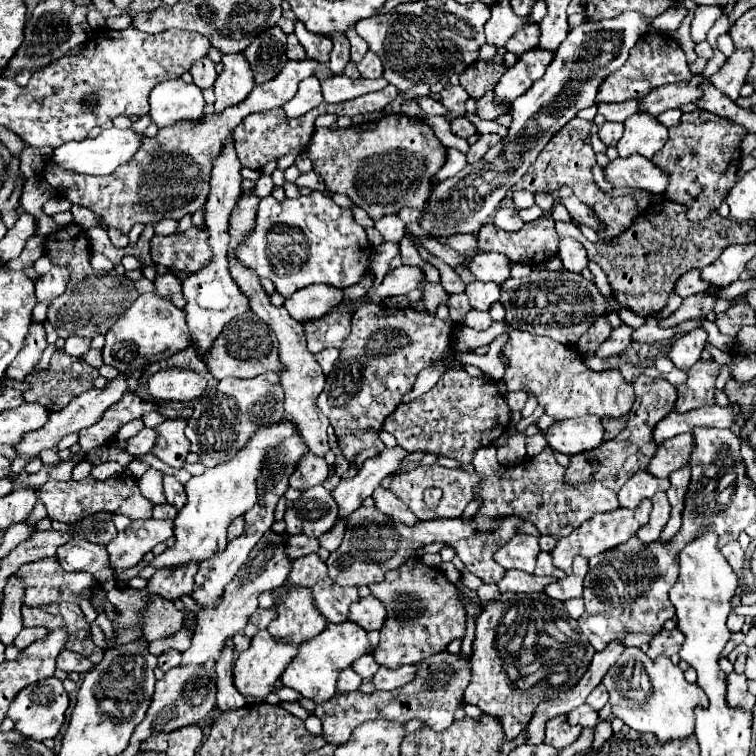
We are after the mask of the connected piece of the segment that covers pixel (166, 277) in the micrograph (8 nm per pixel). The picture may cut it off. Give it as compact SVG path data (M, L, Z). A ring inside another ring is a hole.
M172 273L156 275L154 287L156 287L156 295L158 295L158 297L170 297L170 295L174 295L174 293L180 293L180 281L178 281L178 277L172 275Z

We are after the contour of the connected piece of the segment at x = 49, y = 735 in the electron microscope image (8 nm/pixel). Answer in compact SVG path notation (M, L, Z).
M48 677L42 679L34 685L28 685L16 695L16 699L10 703L10 709L6 717L14 721L14 729L20 731L24 737L44 741L44 739L54 739L64 723L64 713L68 709L68 693L62 687L62 681L58 677Z

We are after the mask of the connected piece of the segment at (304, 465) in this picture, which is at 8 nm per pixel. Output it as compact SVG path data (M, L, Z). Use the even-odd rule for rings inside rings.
M308 451L296 465L292 477L290 477L290 487L296 487L300 491L306 491L308 487L320 485L328 477L328 463Z

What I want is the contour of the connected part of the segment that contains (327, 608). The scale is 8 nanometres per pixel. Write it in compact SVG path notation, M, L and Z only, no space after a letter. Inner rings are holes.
M316 553L296 559L284 585L310 589L318 611L330 623L344 623L348 619L350 605L358 599L356 587L336 585L328 577L326 563Z

